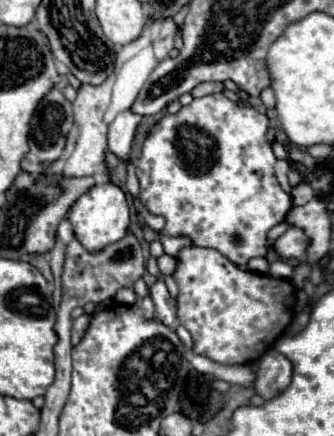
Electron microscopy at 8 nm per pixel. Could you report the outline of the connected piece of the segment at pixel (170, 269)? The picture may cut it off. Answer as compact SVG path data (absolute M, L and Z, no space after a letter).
M163 254L157 262L159 262L159 272L163 276L171 276L175 272L175 268L177 268L177 260L171 258L171 256L167 256L167 254Z

